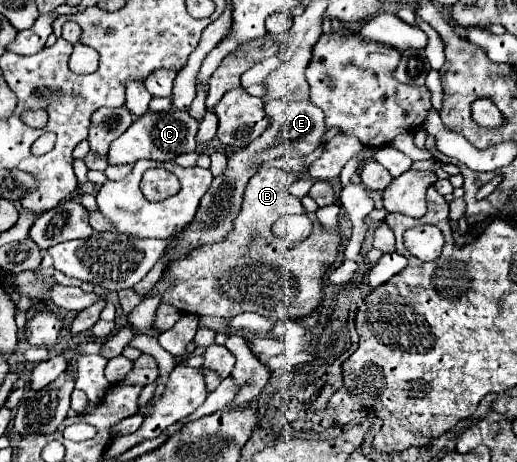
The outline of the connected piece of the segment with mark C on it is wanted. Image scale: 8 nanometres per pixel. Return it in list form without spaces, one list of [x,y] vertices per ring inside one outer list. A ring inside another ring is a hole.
[[[147,111],[135,123],[119,137],[115,143],[111,143],[109,149],[109,163],[111,165],[133,165],[139,159],[151,159],[151,161],[175,161],[175,157],[197,151],[197,121],[187,111],[167,111],[167,113],[151,113]]]

